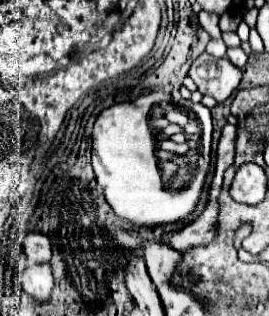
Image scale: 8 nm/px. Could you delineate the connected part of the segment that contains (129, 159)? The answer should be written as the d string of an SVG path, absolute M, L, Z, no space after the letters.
M153 91L133 101L117 103L113 107L103 109L93 127L93 169L97 175L97 183L105 191L107 203L119 217L145 227L167 225L185 219L195 209L201 197L203 181L209 169L209 157L203 155L199 157L195 177L185 189L169 191L163 185L155 157L155 137L149 127L149 113L155 103L161 103L165 99L165 93Z

